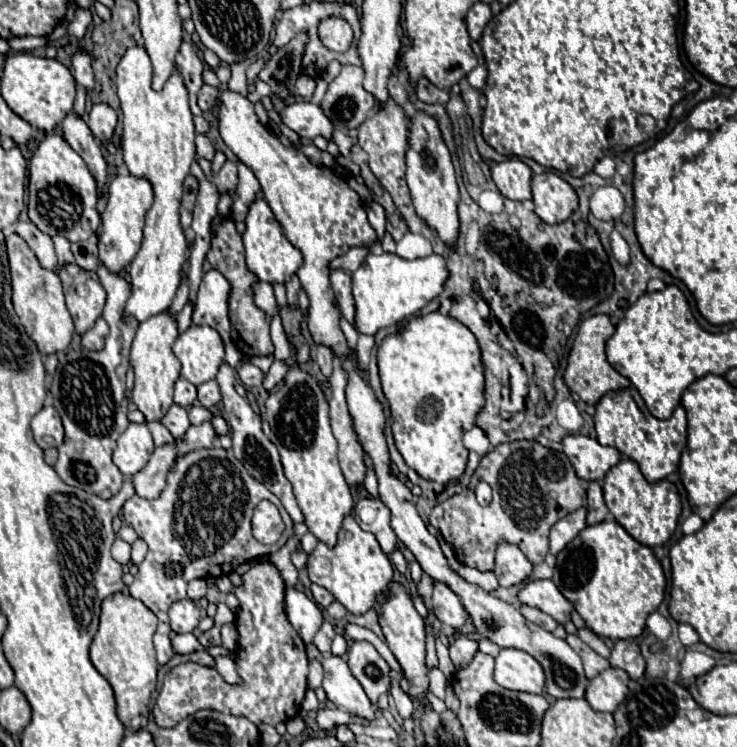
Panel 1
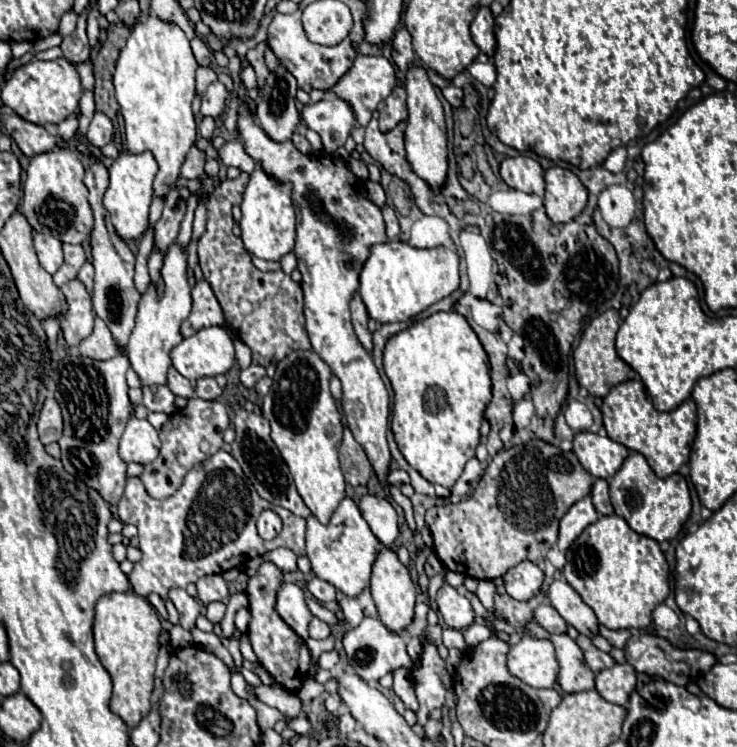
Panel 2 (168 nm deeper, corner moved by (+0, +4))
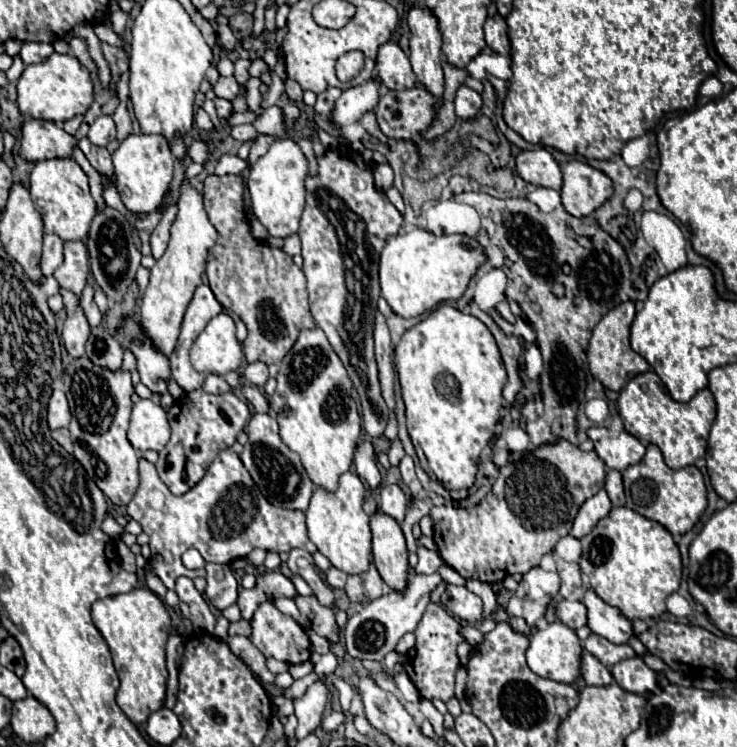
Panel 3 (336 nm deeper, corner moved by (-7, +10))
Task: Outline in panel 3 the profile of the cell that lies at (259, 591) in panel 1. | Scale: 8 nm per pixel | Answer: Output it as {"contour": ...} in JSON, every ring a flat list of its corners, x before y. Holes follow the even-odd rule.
{"contour":[[269,602,259,606,253,614,249,640,263,654,273,654,275,660,289,664,301,664,311,656,309,636,303,632,303,628]]}

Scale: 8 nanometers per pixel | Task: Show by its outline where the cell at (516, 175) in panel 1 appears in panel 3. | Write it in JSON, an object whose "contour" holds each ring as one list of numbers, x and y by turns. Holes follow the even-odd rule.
{"contour":[[523,150,517,154,517,172,519,176,535,186,561,190,563,174,557,160,551,156,549,150]]}

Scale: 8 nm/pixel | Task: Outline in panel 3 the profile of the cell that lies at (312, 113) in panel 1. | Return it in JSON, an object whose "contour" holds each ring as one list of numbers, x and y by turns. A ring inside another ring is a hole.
{"contour":[[371,78,365,84,353,86,341,94,335,104,333,120,343,128,347,124,357,122,365,112,373,110,381,98,381,82,379,78]]}

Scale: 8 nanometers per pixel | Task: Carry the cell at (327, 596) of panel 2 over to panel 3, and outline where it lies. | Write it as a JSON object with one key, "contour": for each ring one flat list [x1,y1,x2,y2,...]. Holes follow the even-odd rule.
{"contour":[[329,568,327,570,327,582,331,588,343,588,345,586,345,580,347,580,347,574,339,568]]}

